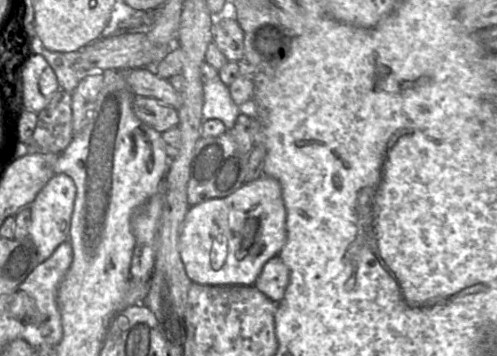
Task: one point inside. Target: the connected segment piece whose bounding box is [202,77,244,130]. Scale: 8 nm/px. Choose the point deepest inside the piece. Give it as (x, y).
(217, 103)

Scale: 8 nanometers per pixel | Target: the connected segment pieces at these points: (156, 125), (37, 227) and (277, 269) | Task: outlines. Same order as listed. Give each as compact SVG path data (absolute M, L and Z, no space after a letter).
M135 95L132 108L137 118L160 133L179 124L177 110L156 99Z
M58 173L47 182L32 202L29 238L37 247L39 264L47 260L61 243L69 240L75 196L73 179L65 173Z
M275 256L263 266L254 286L270 300L279 303L285 295L289 281L289 268L279 256Z

